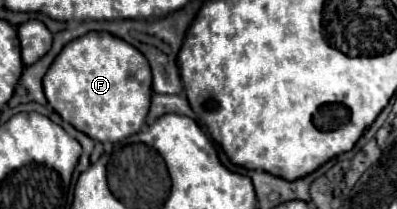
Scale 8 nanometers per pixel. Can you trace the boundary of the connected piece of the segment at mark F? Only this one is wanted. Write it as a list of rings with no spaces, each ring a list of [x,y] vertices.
[[[89,32],[69,42],[43,78],[49,104],[95,142],[119,142],[139,132],[151,106],[151,68],[145,56],[107,32]]]

